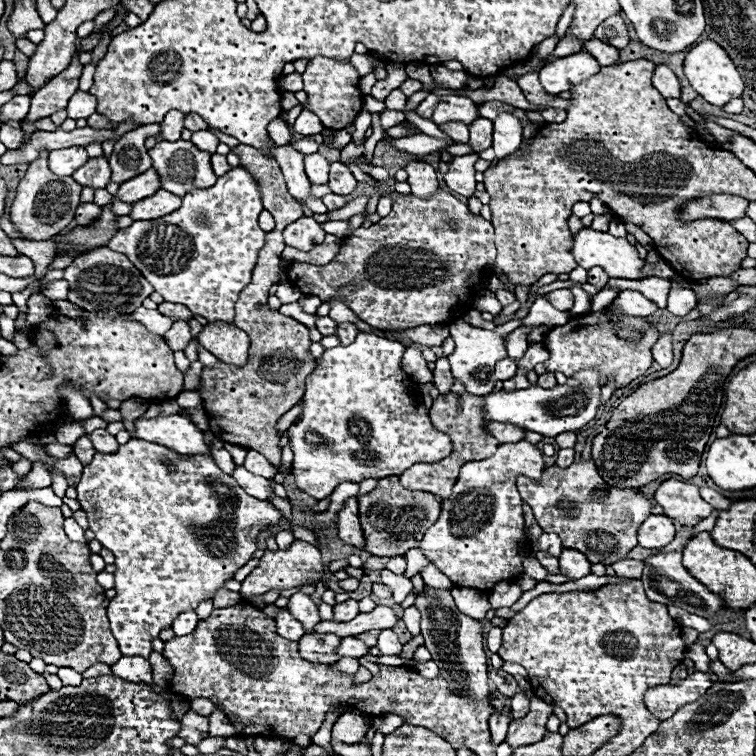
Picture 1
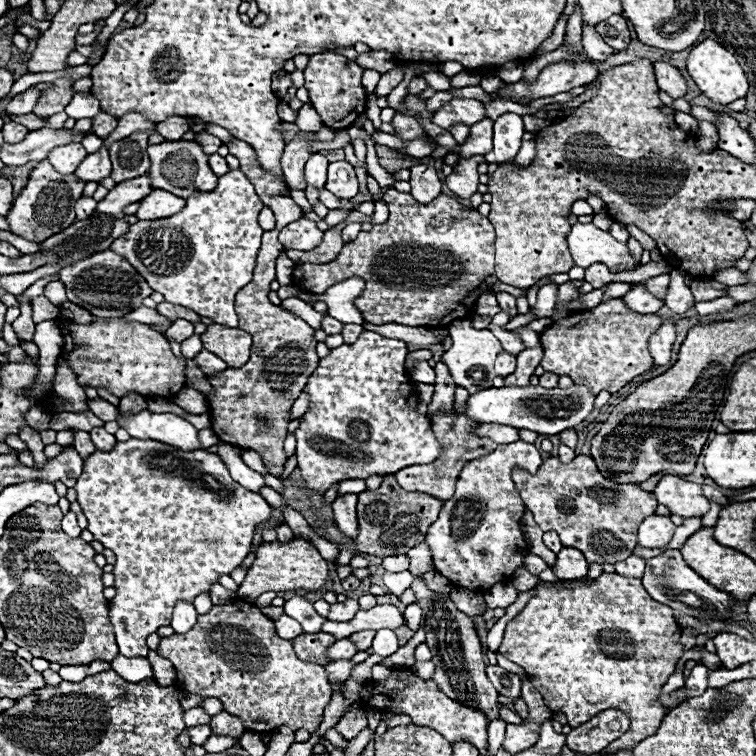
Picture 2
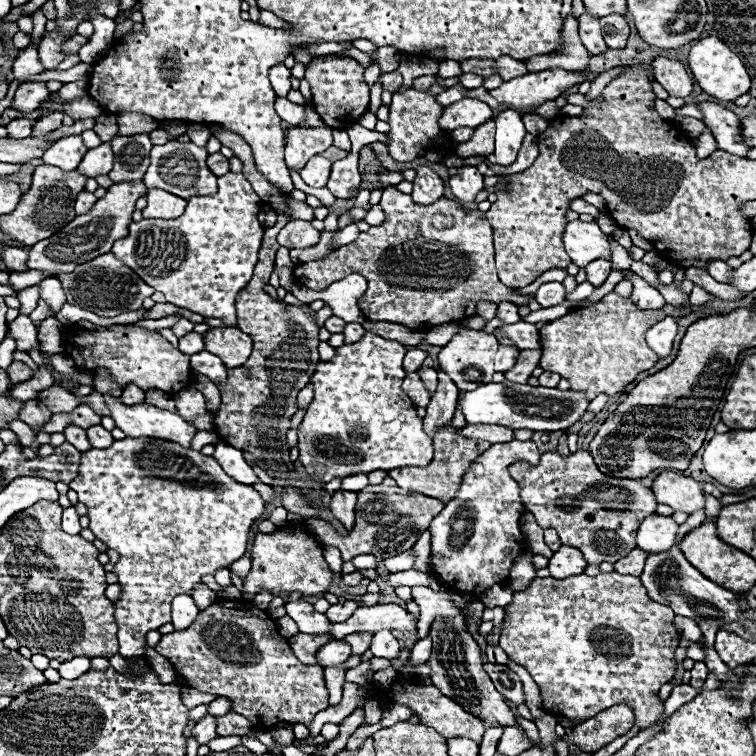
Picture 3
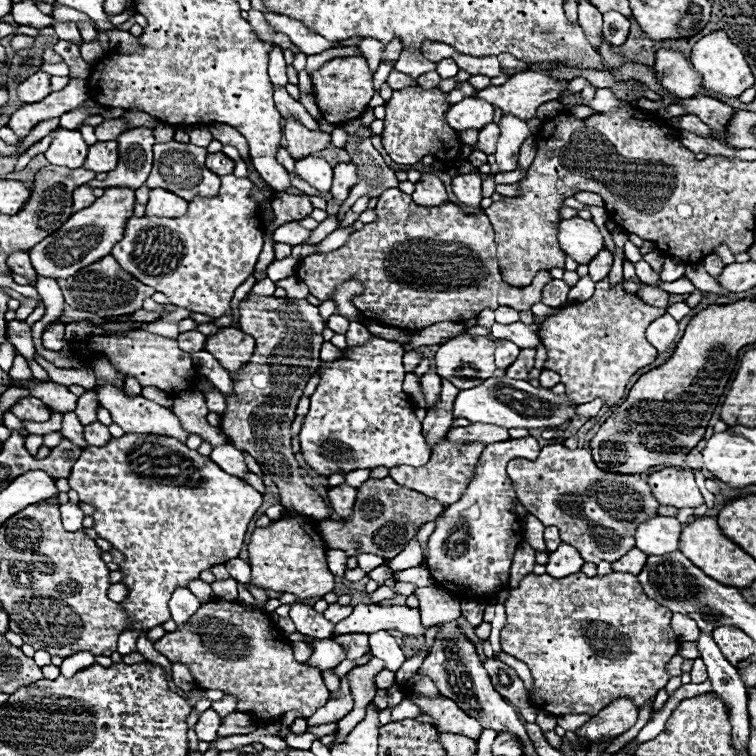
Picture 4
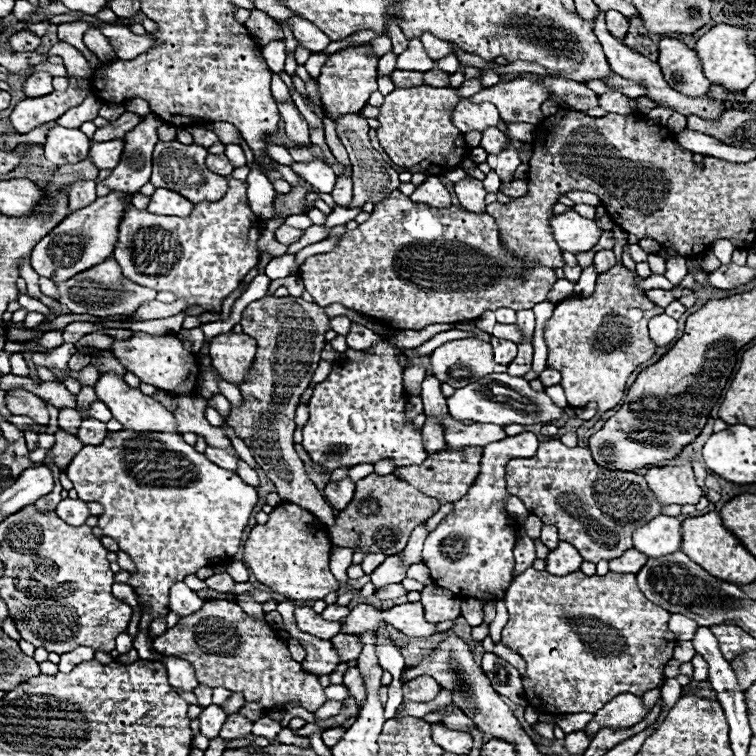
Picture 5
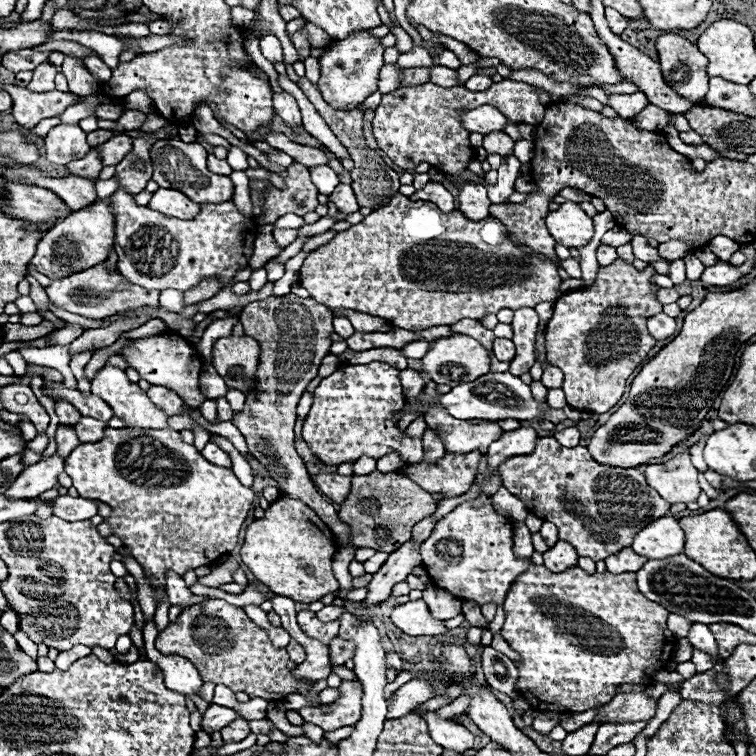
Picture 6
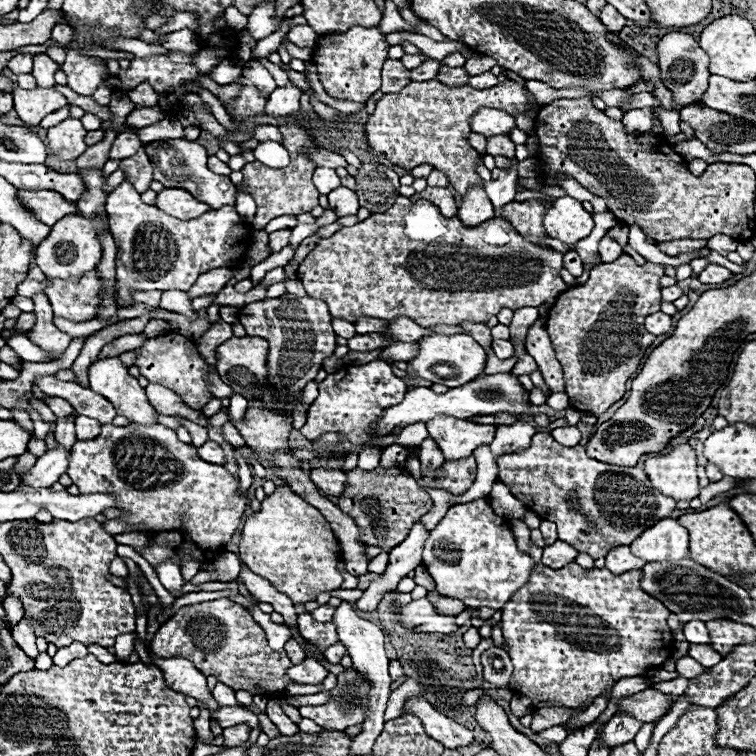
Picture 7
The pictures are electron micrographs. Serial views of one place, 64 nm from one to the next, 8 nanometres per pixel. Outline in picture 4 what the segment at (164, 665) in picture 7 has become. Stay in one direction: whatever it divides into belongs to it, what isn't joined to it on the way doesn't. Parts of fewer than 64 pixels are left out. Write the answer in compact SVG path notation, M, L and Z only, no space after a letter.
M172 662L172 664L170 664L170 668L172 668L172 682L174 682L178 688L182 688L184 692L186 692L186 690L194 690L194 688L196 688L194 678L192 678L192 674L190 674L190 670L188 670L188 666L186 666L186 664Z

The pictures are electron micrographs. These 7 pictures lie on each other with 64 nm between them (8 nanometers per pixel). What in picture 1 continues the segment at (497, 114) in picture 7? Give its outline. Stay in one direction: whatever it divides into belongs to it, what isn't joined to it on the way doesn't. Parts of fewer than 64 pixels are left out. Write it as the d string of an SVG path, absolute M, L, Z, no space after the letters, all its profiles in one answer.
M444 96L432 114L432 122L436 122L438 126L442 126L446 122L472 124L478 116L480 116L478 106L470 98L466 98L466 96Z

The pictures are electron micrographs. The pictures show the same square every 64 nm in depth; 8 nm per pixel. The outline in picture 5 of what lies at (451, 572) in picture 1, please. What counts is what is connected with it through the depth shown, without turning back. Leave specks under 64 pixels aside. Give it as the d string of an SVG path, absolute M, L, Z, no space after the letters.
M522 432L516 436L506 436L504 440L492 442L484 448L482 470L476 482L424 542L422 562L430 568L430 576L438 586L452 590L456 596L476 598L482 602L504 598L504 592L514 578L516 562L512 548L516 544L518 530L516 520L512 520L502 506L502 498L508 496L504 462L510 462L512 458L528 458L536 454L536 446L536 434Z

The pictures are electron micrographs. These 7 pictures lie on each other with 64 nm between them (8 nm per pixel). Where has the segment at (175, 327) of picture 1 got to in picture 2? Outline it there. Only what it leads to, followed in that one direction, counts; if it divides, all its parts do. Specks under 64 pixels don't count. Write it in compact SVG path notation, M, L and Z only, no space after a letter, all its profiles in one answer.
M178 318L178 320L172 322L172 326L166 330L166 334L172 336L176 342L182 342L182 340L186 340L186 338L190 338L194 334L194 324L188 322L188 320Z

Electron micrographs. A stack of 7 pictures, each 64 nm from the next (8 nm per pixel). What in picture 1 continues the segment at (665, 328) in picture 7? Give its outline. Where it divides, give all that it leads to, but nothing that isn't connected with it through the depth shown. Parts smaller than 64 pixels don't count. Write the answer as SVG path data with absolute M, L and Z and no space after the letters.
M666 330L660 334L656 344L652 346L654 362L658 362L662 368L668 368L672 364L672 332Z

